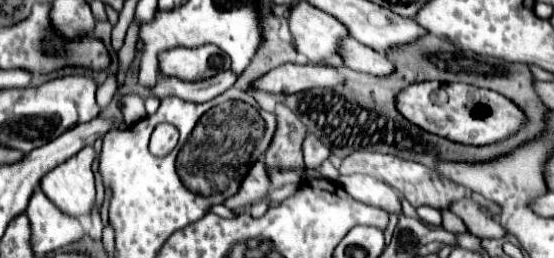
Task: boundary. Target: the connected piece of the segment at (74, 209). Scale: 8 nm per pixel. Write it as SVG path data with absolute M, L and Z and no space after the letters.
M87 146L77 156L71 156L67 162L53 168L49 174L41 180L41 190L45 196L59 208L63 214L79 218L91 214L95 206L95 174L93 174L93 160L95 160L95 148Z

